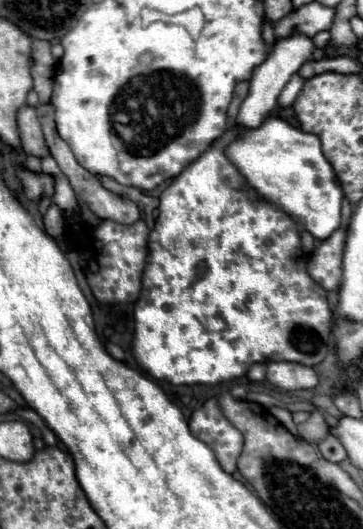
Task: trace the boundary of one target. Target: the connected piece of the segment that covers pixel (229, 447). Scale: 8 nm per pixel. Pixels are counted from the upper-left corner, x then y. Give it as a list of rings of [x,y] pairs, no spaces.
[[[211,398],[203,404],[203,408],[195,410],[189,420],[189,426],[199,440],[207,442],[215,450],[219,464],[227,472],[233,472],[237,468],[235,462],[243,448],[243,436],[237,430],[237,442],[235,442],[235,428],[231,426],[231,422],[227,422],[227,418],[223,418],[223,414],[221,414],[221,426],[219,426],[217,400]]]

